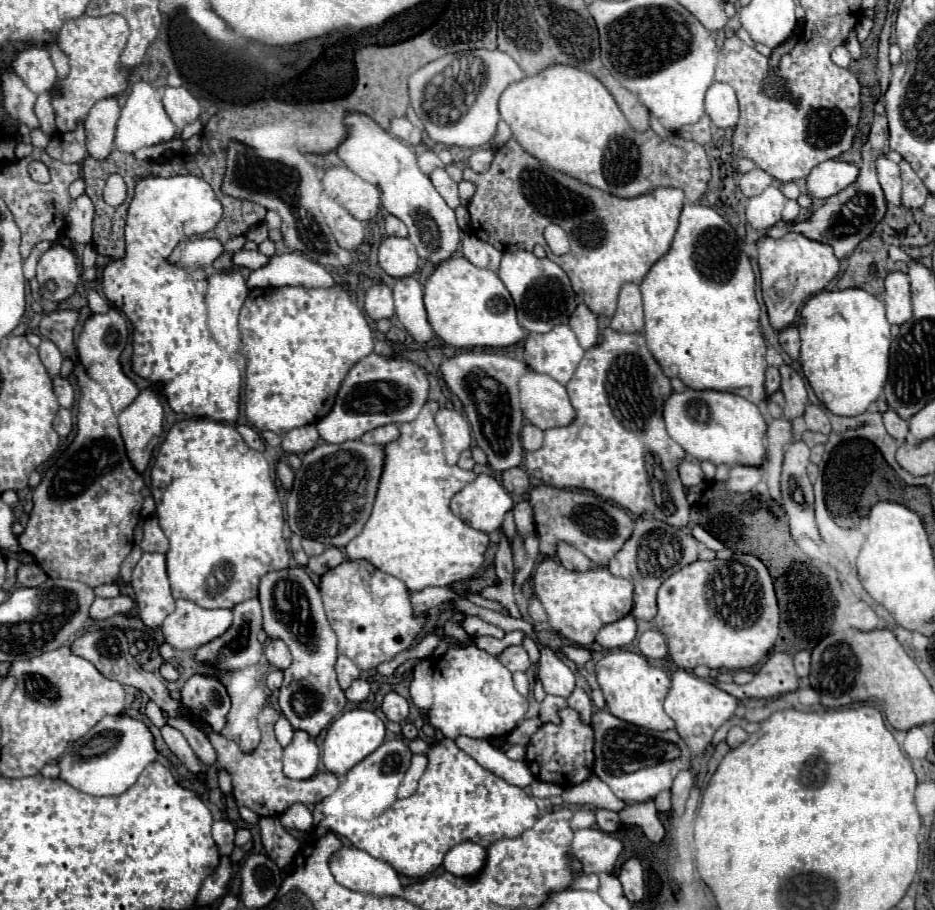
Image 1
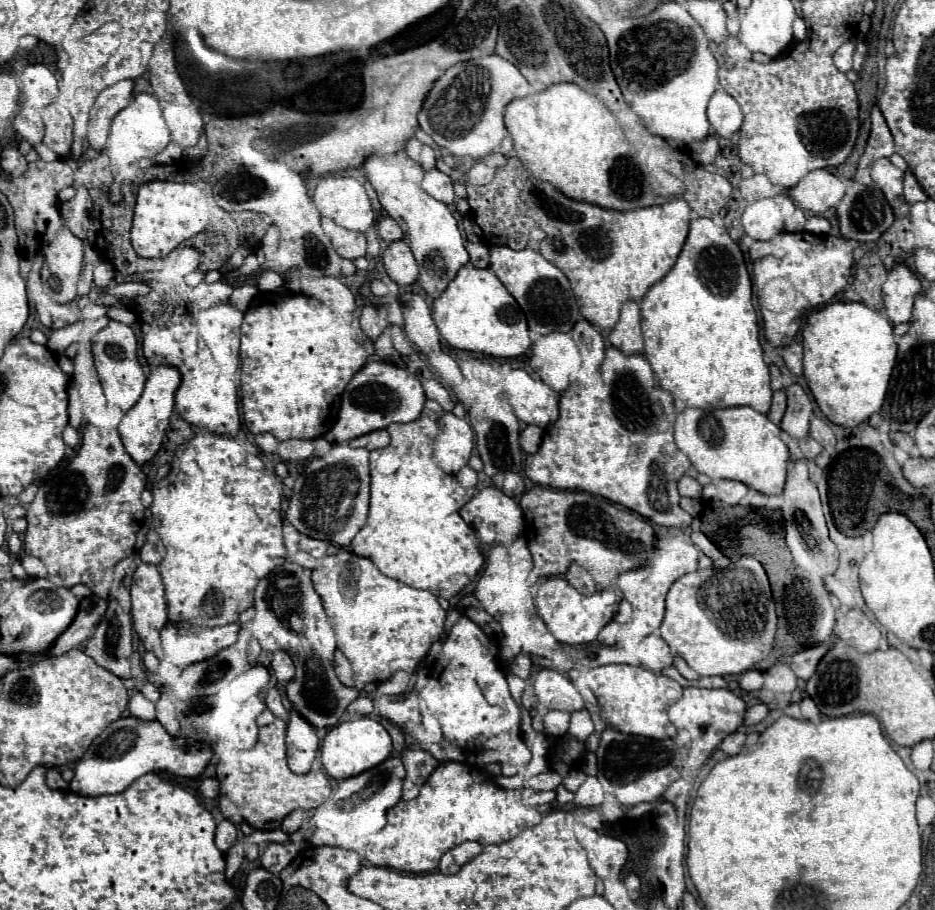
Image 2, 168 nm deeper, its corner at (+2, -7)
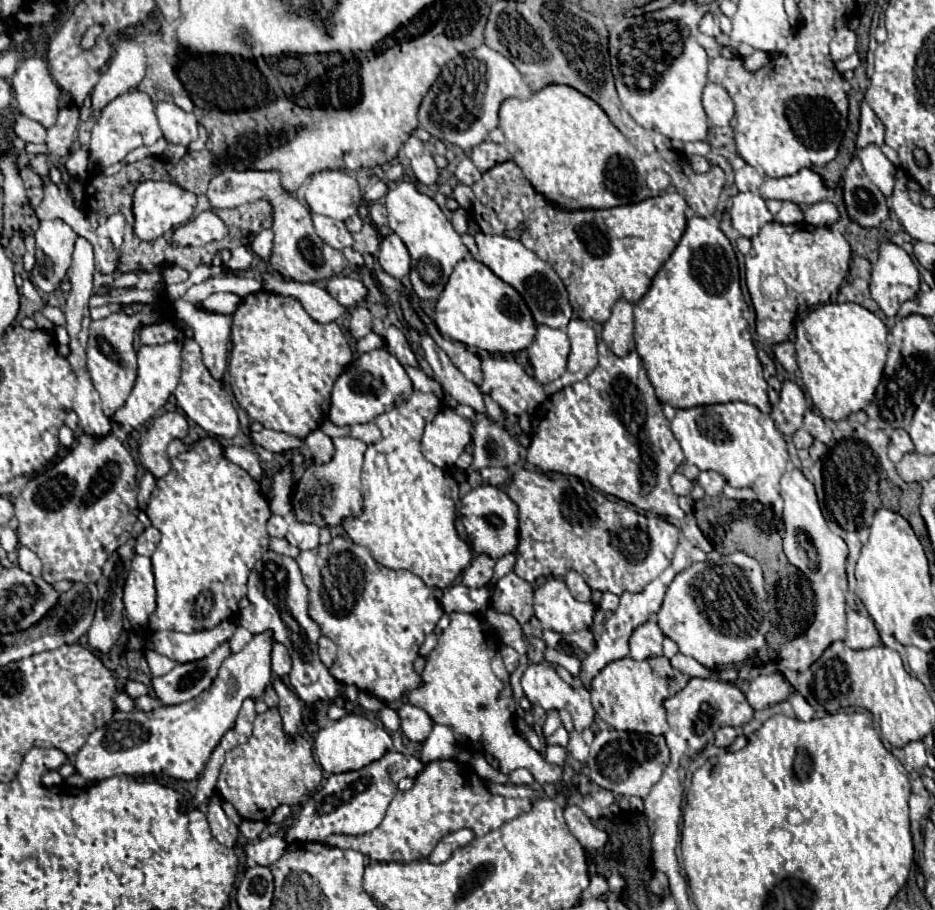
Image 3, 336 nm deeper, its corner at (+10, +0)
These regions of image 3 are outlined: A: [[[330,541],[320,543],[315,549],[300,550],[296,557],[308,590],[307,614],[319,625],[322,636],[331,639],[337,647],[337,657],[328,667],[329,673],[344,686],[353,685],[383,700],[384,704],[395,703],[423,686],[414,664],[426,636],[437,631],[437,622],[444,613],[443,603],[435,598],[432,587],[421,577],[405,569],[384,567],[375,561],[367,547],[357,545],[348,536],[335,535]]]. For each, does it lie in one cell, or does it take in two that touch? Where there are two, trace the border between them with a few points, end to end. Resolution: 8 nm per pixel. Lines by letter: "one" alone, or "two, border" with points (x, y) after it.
A: one

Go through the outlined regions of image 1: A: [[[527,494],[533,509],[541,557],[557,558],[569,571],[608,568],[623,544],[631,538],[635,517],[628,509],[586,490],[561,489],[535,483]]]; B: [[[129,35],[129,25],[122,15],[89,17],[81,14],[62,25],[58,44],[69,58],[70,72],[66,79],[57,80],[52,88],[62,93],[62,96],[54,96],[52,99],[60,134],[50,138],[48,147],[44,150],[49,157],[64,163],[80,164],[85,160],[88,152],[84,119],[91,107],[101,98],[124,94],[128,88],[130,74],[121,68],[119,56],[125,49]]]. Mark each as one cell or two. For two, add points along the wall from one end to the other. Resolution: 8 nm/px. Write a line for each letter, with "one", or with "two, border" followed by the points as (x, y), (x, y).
A: two, border (556, 557), (557, 546), (563, 541), (578, 548), (595, 566)
B: two, border (83, 121), (80, 120), (72, 130), (60, 133)

